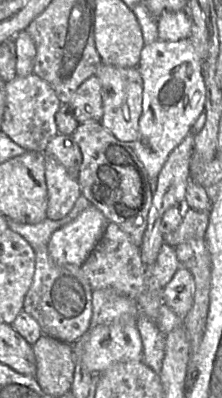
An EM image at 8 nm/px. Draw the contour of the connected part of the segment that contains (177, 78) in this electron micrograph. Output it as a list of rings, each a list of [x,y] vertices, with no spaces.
[[[188,38],[173,42],[157,39],[144,45],[137,67],[143,79],[142,114],[138,137],[131,147],[148,178],[157,179],[170,153],[191,133],[192,126],[205,110],[202,60]]]

